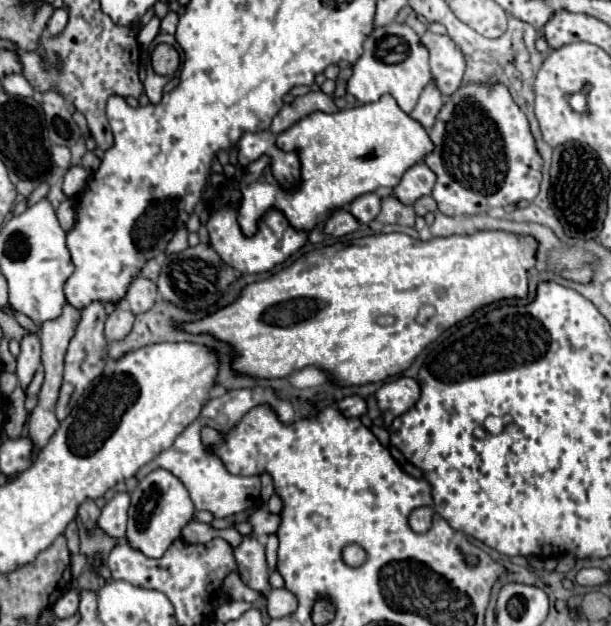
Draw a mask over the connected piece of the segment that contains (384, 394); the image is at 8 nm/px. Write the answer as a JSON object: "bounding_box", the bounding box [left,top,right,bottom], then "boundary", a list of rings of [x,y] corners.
{"bounding_box":[375,377,419,427],"boundary":[[[409,377],[393,379],[375,393],[375,399],[383,413],[385,425],[389,427],[393,423],[391,419],[403,415],[407,409],[411,409],[411,405],[415,405],[419,399],[419,383]]]}

